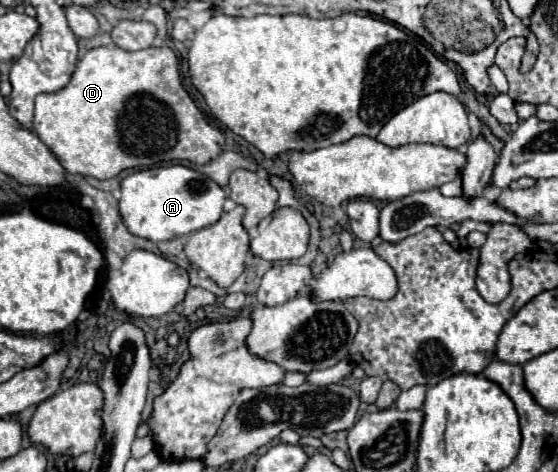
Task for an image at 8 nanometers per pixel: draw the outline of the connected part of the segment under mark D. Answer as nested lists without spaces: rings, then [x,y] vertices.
[[[118,46],[92,48],[78,62],[70,82],[60,92],[36,96],[34,130],[68,174],[94,176],[98,180],[114,178],[126,168],[148,168],[168,160],[206,164],[216,158],[224,146],[224,134],[206,122],[190,94],[184,90],[178,72],[178,56],[170,46],[136,52],[126,52]]]

